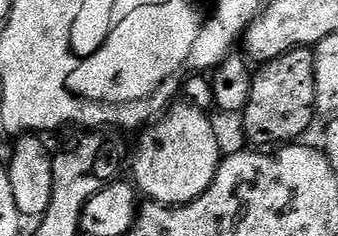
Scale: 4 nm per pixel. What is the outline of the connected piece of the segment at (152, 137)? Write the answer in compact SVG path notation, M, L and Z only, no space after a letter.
M190 103L179 104L172 104L154 124L142 130L139 150L133 153L133 184L148 202L156 205L174 207L196 201L211 186L219 169L221 137L215 134L207 118L210 116Z

